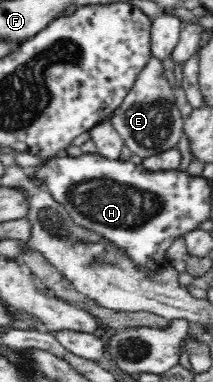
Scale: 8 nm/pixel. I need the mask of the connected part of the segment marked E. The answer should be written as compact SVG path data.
M151 58L148 65L142 69L142 72L139 72L134 87L126 96L122 106L114 112L111 123L117 133L124 139L125 146L128 146L132 153L142 159L163 154L177 146L176 144L180 142L180 138L183 135L183 118L176 107L175 89L170 88L165 78L162 61Z

